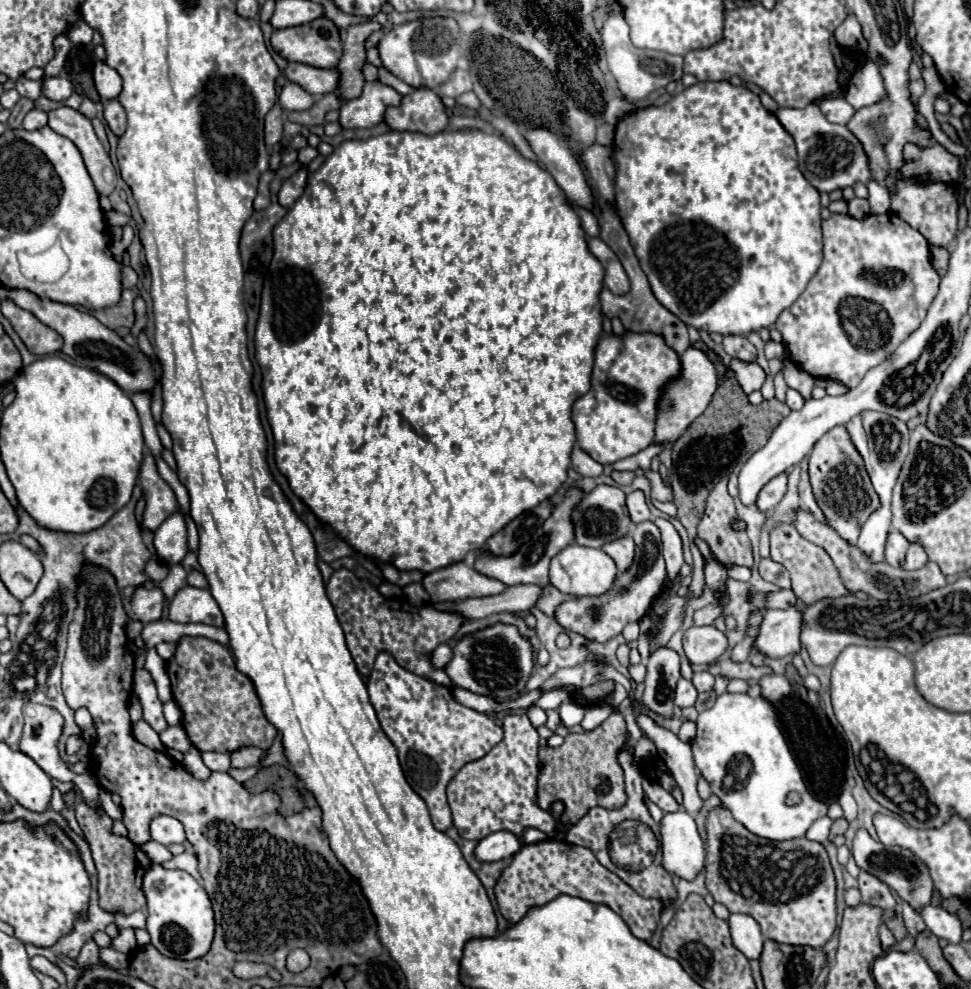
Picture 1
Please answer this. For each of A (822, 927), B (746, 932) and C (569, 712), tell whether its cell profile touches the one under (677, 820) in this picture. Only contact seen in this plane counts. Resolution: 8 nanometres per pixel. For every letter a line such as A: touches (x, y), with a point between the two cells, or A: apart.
A: touches (704, 855)
B: apart
C: apart

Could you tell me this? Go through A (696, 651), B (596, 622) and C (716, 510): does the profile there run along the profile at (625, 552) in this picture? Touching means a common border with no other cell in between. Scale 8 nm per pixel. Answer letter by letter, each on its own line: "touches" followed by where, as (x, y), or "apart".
A: apart
B: touches (633, 556)
C: apart

